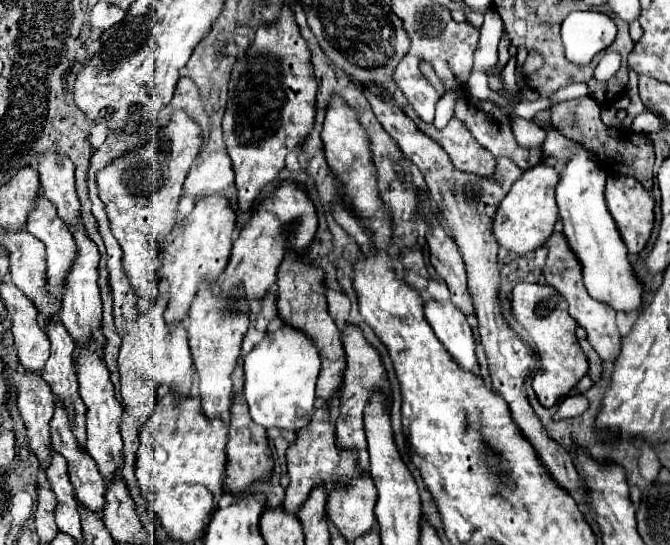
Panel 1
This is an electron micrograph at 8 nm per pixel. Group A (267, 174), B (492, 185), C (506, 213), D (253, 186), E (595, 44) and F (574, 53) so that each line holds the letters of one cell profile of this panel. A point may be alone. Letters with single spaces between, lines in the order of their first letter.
A D
B
C
E F

